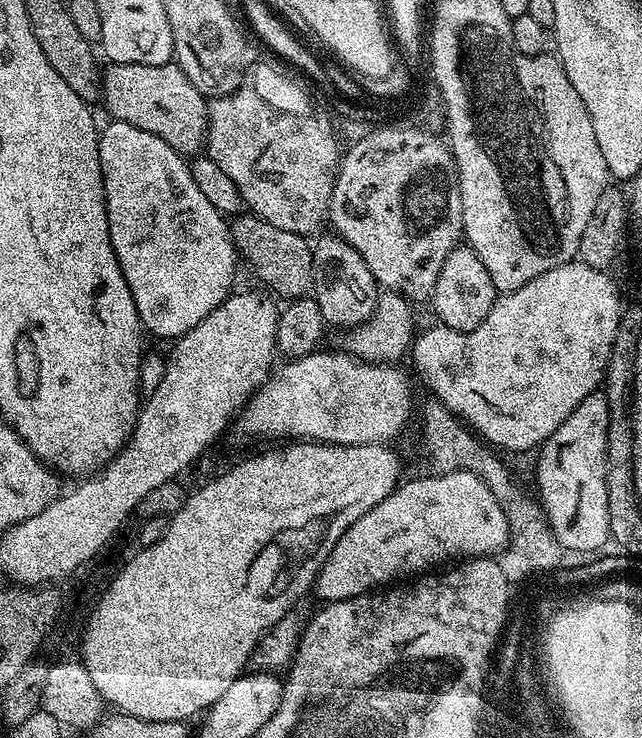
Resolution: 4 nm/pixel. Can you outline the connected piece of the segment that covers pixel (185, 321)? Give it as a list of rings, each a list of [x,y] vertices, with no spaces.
[[[109,119],[107,123],[108,125],[105,128],[103,125],[98,132],[100,137],[98,158],[104,175],[104,197],[106,198],[106,218],[110,222],[110,242],[114,246],[114,254],[118,258],[122,278],[126,278],[126,286],[130,286],[130,294],[134,298],[134,306],[138,310],[138,318],[143,331],[153,332],[154,335],[172,342],[185,336],[190,330],[194,330],[194,326],[198,326],[198,322],[202,322],[202,318],[206,318],[206,314],[210,314],[210,310],[217,308],[233,291],[232,283],[236,280],[238,253],[232,241],[230,224],[226,217],[216,209],[214,202],[210,202],[210,198],[206,198],[206,194],[198,190],[198,182],[194,182],[194,174],[189,161],[181,153],[175,152],[165,140],[158,138],[158,134],[150,134],[150,130],[138,130],[138,126],[130,126],[130,122],[121,120]]]

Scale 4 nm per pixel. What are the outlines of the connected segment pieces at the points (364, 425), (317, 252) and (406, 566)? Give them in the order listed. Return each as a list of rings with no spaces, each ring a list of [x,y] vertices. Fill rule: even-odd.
[[[315,350],[309,353],[308,356],[298,357],[296,359],[289,359],[287,362],[284,362],[284,365],[277,367],[275,371],[269,375],[268,379],[264,381],[263,384],[260,385],[259,388],[253,392],[250,399],[248,399],[248,403],[244,405],[243,408],[240,409],[238,413],[238,425],[240,424],[240,432],[244,436],[288,436],[284,438],[291,438],[296,442],[319,442],[321,444],[382,444],[387,445],[388,440],[392,440],[396,435],[399,434],[400,431],[403,430],[404,427],[408,424],[408,419],[412,416],[412,384],[408,381],[408,376],[406,373],[400,369],[400,366],[393,366],[391,364],[369,364],[366,360],[357,360],[355,356],[349,354],[347,351],[341,350],[341,352],[322,352],[323,350]]]
[[[327,234],[312,244],[312,286],[311,295],[315,297],[318,309],[322,312],[325,325],[343,330],[351,330],[361,324],[376,305],[378,285],[370,266],[362,262],[362,254],[350,246],[342,237]]]
[[[458,471],[446,473],[444,476],[424,474],[421,480],[407,480],[408,479],[405,479],[403,483],[386,498],[382,498],[382,502],[378,502],[378,506],[374,506],[374,510],[362,514],[362,518],[358,518],[358,522],[354,522],[354,526],[350,526],[346,530],[346,534],[342,534],[342,538],[338,538],[334,550],[330,550],[330,554],[326,558],[322,570],[316,575],[314,592],[315,595],[318,594],[321,596],[321,601],[331,602],[333,600],[354,598],[355,596],[367,596],[373,590],[380,590],[385,586],[395,585],[405,578],[412,578],[417,574],[427,573],[429,569],[431,569],[428,568],[431,564],[440,564],[447,556],[460,556],[459,558],[488,558],[493,554],[499,553],[508,543],[508,515],[502,505],[500,505],[499,498],[491,493],[491,488],[487,482],[483,481],[481,477],[476,476],[475,472]]]

